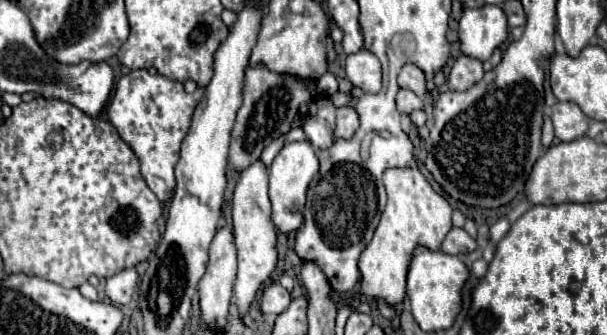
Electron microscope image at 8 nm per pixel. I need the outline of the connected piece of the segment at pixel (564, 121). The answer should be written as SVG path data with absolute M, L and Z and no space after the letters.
M556 103L552 107L552 123L554 133L560 141L574 141L578 137L584 137L588 131L588 119L580 111L576 103Z

